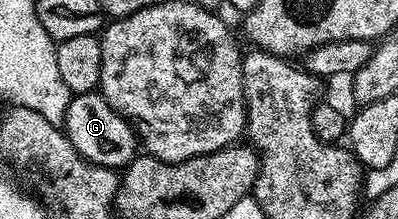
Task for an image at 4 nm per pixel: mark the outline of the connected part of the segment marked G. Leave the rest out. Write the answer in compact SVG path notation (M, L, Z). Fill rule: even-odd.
M97 91L79 92L69 97L64 108L64 131L72 146L90 164L115 170L125 169L136 155L136 133L129 122Z

